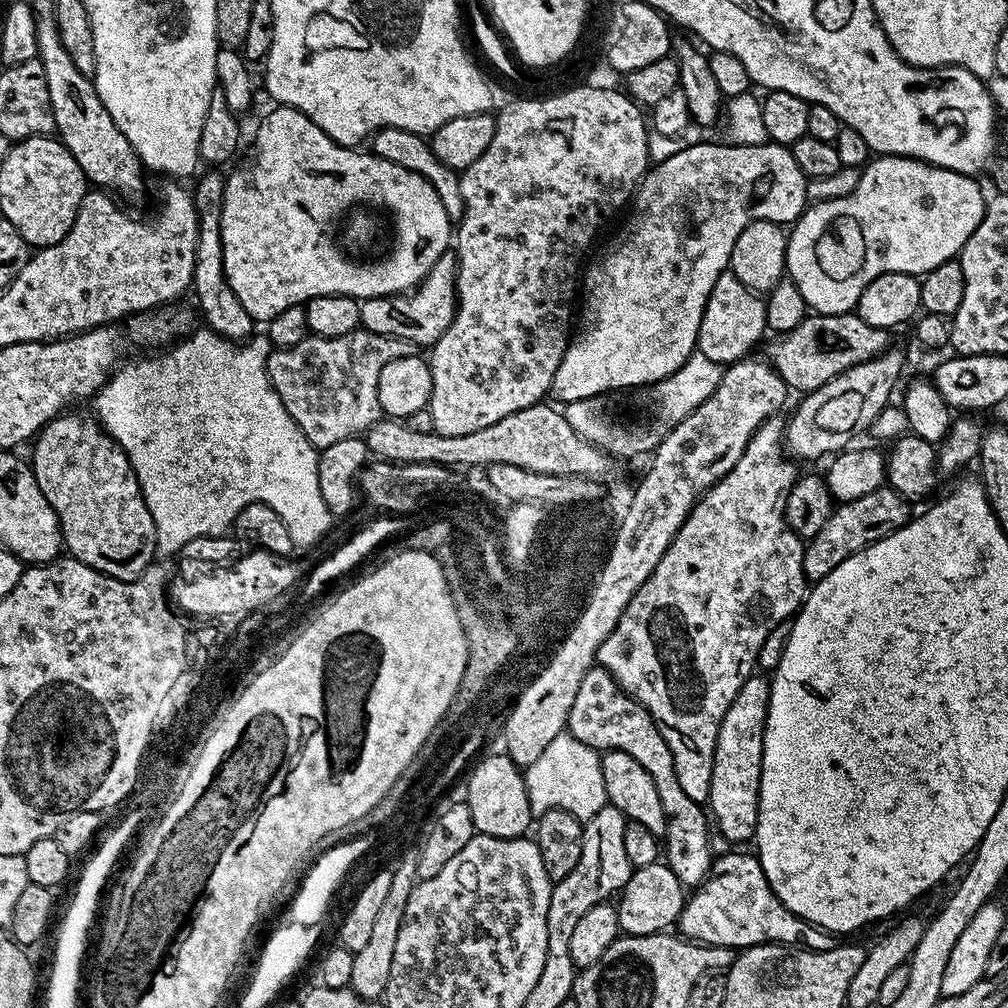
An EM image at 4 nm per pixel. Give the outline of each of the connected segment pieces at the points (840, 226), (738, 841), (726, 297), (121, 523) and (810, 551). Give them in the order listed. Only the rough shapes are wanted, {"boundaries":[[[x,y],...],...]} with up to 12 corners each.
{"boundaries":[[[880,154],[791,225],[787,279],[852,312],[882,274],[959,257],[973,177]],[[767,675],[721,718],[706,804],[744,846],[758,826]],[[731,270],[714,282],[696,346],[718,366],[766,336],[764,300]],[[88,416],[40,429],[30,463],[86,566],[137,580],[154,518]],[[887,486],[837,503],[804,545],[805,581],[826,578],[910,519]]]}

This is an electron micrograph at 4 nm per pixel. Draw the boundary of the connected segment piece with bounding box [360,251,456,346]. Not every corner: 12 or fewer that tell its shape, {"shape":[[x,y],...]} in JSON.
{"shape":[[456,258],[415,288],[360,301],[360,327],[431,346],[456,317]]}

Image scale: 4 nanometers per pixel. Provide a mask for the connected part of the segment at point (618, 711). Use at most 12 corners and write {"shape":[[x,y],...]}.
{"shape":[[593,666],[566,732],[650,774],[666,818],[662,852],[685,889],[714,851],[702,805],[678,786],[650,713]]}

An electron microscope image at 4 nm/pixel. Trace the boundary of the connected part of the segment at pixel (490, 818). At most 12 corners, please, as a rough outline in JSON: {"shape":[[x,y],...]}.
{"shape":[[506,754],[471,765],[466,797],[477,833],[507,840],[534,813],[525,773]]}

